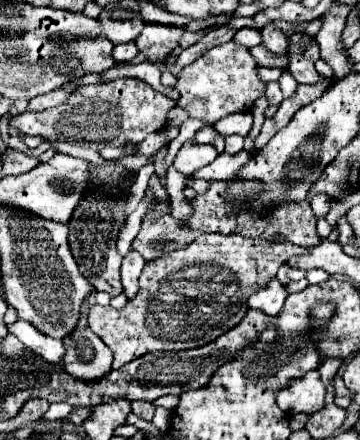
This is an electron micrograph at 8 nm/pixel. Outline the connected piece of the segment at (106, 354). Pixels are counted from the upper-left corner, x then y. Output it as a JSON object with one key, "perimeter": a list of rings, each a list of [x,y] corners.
{"perimeter":[[[76,327],[62,343],[66,347],[62,363],[70,375],[78,379],[100,379],[112,369],[112,351],[90,327]]]}

